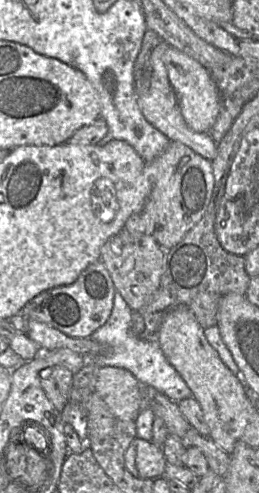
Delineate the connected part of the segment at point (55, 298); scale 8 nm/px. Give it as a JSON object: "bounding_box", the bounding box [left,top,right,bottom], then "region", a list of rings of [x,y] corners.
{"bounding_box":[19,259,115,338],"region":[[[100,259],[85,268],[74,283],[45,290],[35,296],[19,314],[46,323],[69,337],[85,338],[108,320],[115,293],[110,273]]]}

